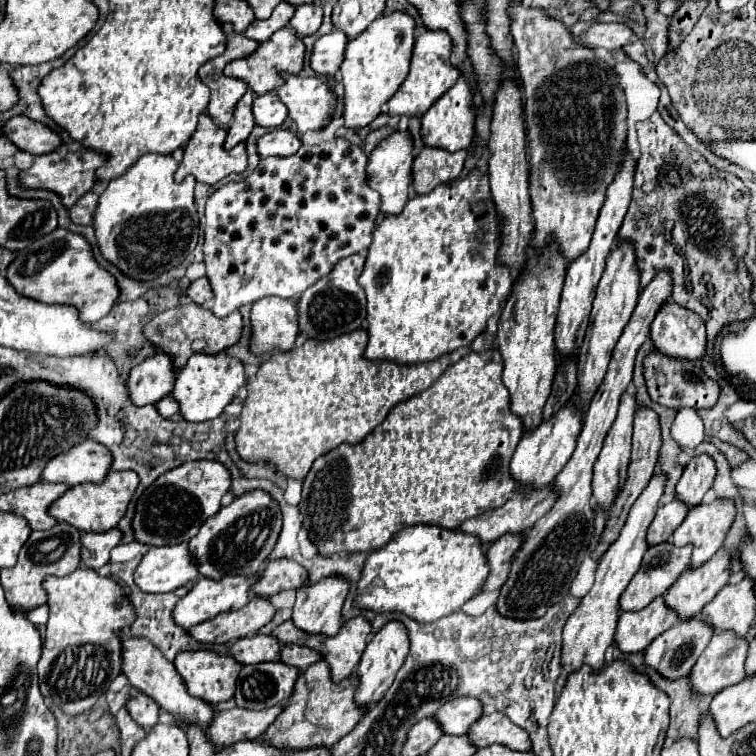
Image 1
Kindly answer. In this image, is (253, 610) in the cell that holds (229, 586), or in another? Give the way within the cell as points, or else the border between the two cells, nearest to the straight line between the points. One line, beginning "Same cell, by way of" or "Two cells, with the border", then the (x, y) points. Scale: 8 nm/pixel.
Two cells, with the border (187, 630), (190, 627), (195, 627), (210, 619), (214, 619), (219, 614), (242, 609), (253, 596)

